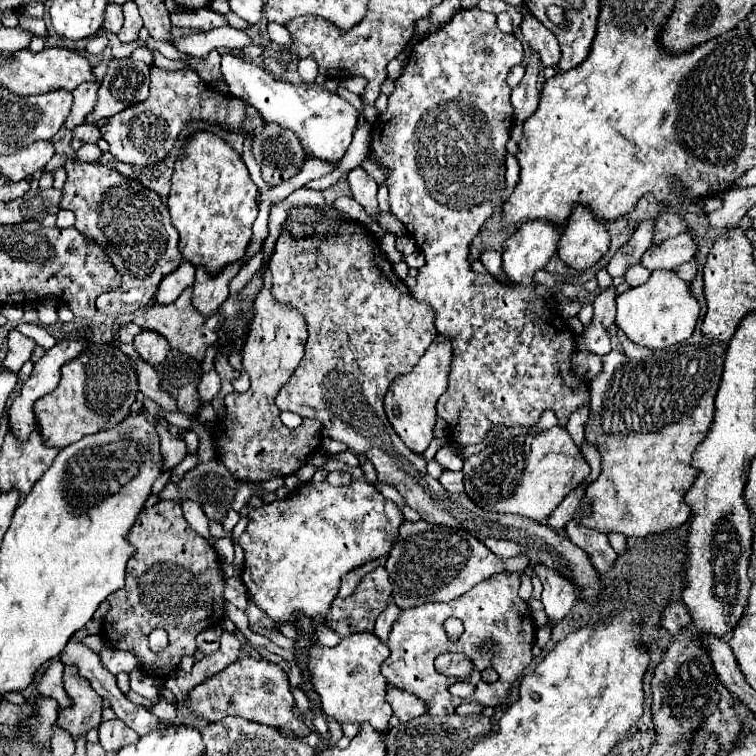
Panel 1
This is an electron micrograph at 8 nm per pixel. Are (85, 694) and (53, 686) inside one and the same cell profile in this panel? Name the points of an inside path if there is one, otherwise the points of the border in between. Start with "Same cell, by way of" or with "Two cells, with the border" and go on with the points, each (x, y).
Two cells, with the border (60, 709), (66, 709), (67, 707), (70, 707), (72, 705), (71, 698), (67, 695), (67, 692), (63, 687), (62, 676), (64, 671), (64, 665)

